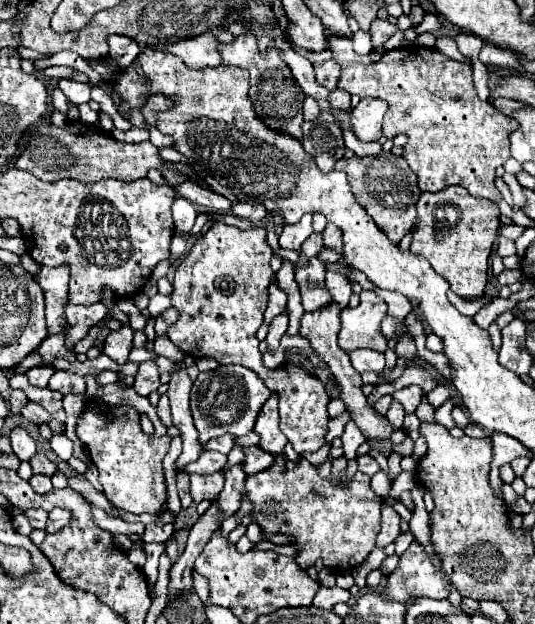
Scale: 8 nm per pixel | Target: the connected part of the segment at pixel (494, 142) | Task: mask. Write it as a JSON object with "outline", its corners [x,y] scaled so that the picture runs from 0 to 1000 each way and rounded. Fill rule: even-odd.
{"outline":[[[621,58],[613,77],[639,106],[632,131],[639,144],[673,157],[710,157],[725,163],[718,218],[763,218],[751,250],[781,282],[781,301],[789,308],[822,308],[826,301],[852,295],[893,317],[912,317],[920,324],[938,317],[923,298],[923,276],[953,253],[950,218],[968,205],[968,196],[938,186],[920,167],[901,163],[890,154],[875,99],[845,96],[815,77],[789,77],[778,71],[721,83],[710,99],[669,90],[658,80],[654,61]]]}

